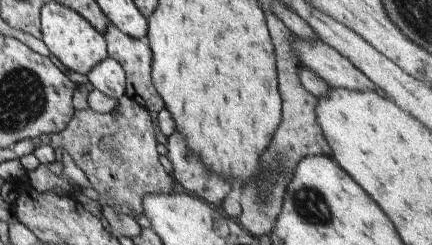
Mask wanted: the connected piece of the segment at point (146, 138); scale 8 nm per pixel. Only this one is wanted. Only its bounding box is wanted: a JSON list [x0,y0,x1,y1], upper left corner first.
[50,94,178,217]

